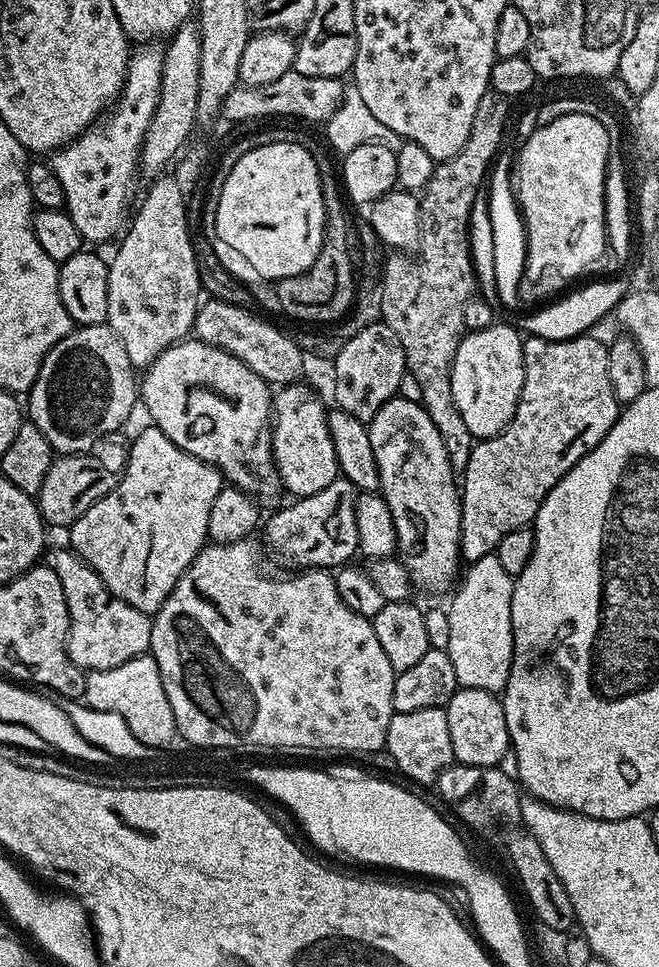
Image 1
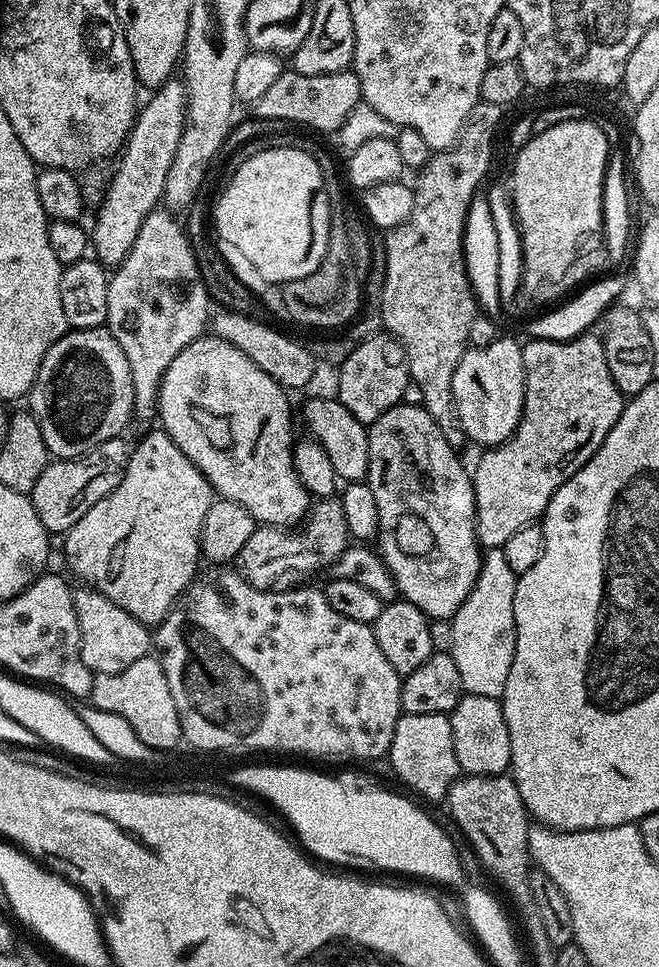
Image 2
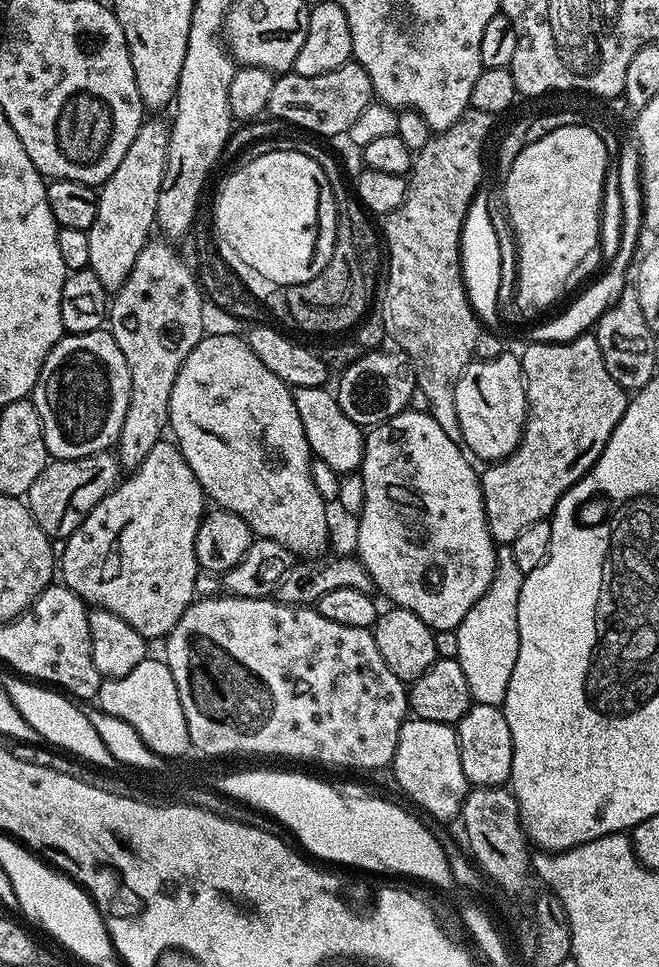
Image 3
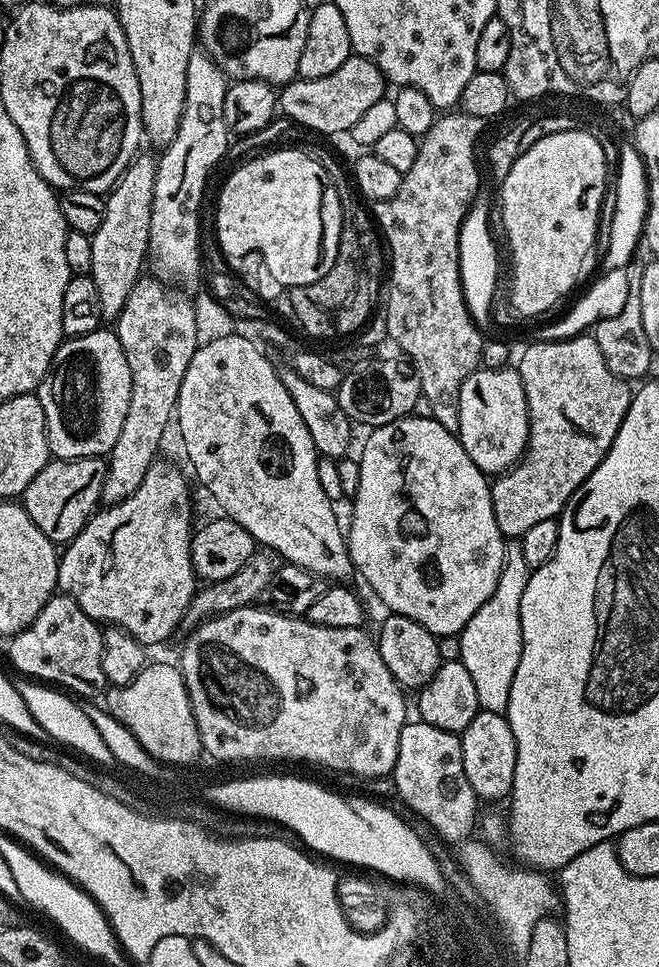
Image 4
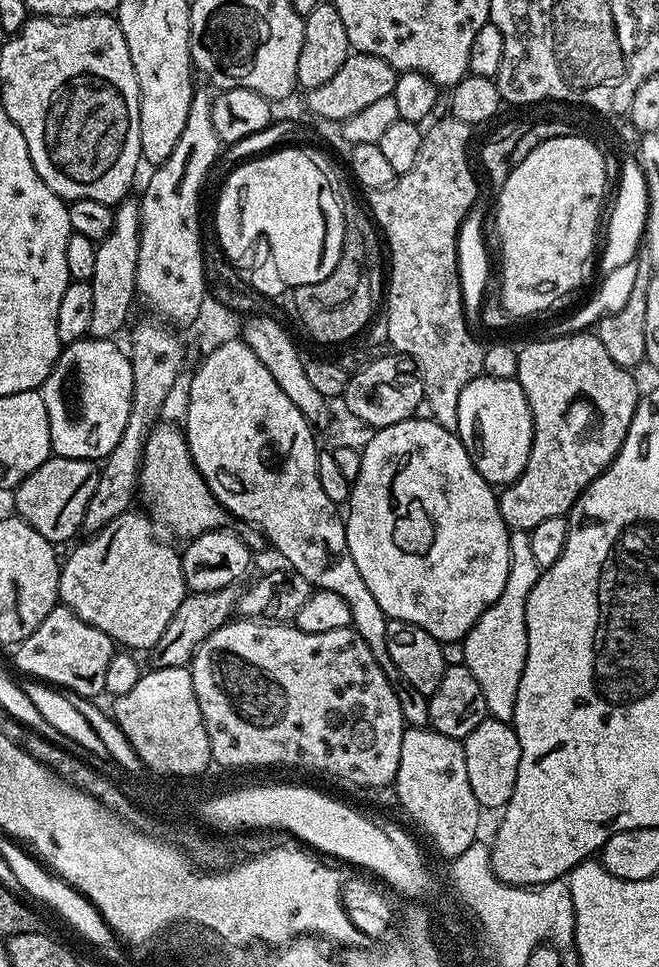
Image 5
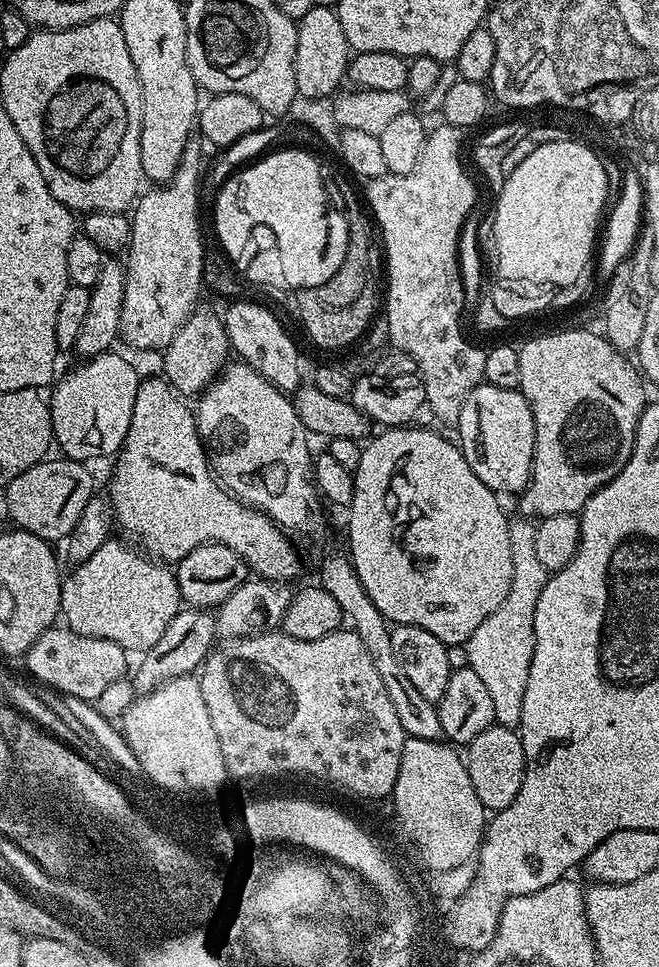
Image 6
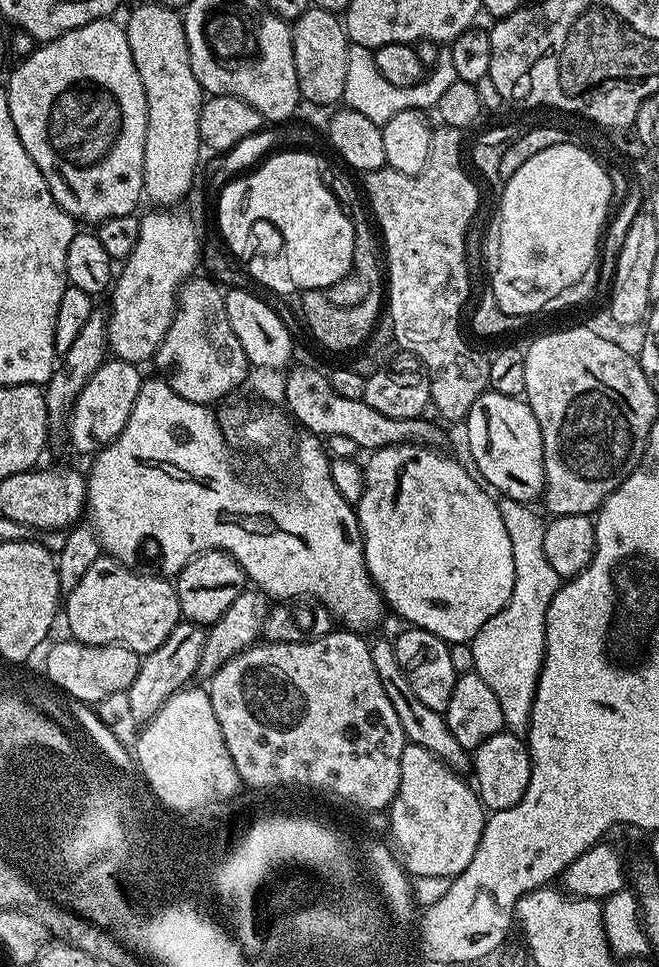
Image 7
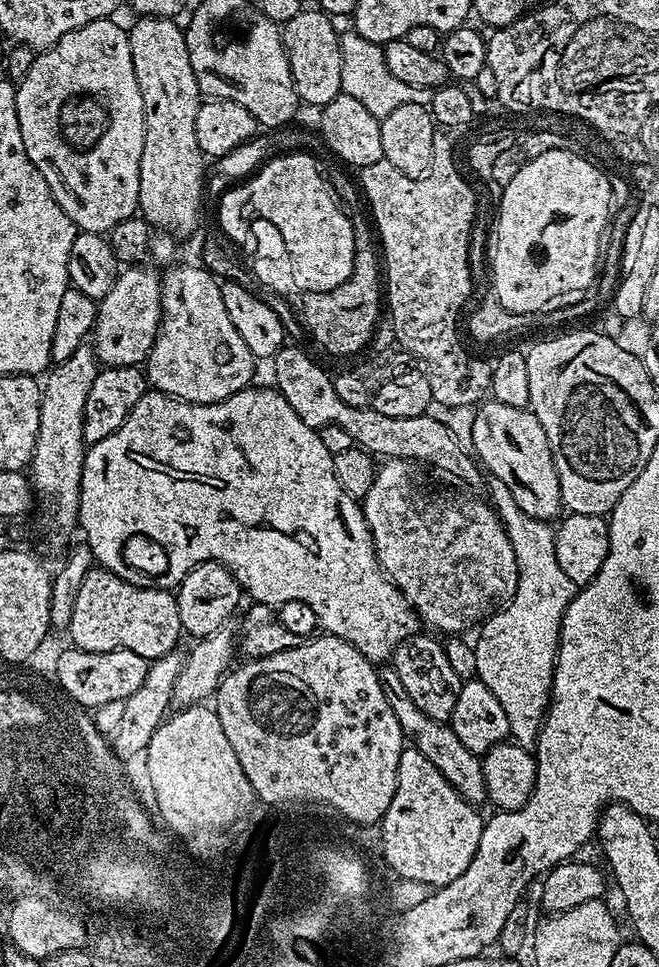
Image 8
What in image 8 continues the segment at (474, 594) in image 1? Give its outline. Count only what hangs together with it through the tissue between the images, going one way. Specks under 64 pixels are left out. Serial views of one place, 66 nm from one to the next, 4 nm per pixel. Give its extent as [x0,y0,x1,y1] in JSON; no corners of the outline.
[474,478,578,750]

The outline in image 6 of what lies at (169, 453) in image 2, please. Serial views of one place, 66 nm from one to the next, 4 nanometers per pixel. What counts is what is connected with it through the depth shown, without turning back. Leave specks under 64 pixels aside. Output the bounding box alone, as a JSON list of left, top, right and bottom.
[60,538,180,654]

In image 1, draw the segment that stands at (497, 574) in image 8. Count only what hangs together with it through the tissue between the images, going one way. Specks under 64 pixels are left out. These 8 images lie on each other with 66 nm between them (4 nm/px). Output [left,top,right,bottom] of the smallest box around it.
[366,394,462,593]

